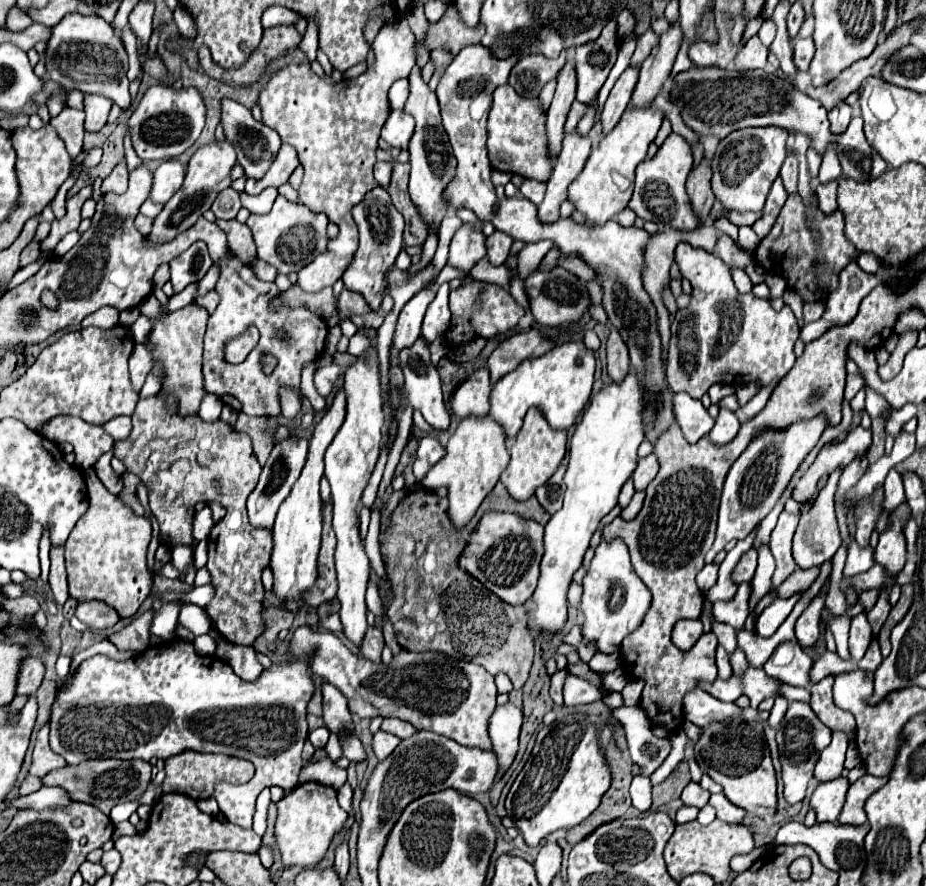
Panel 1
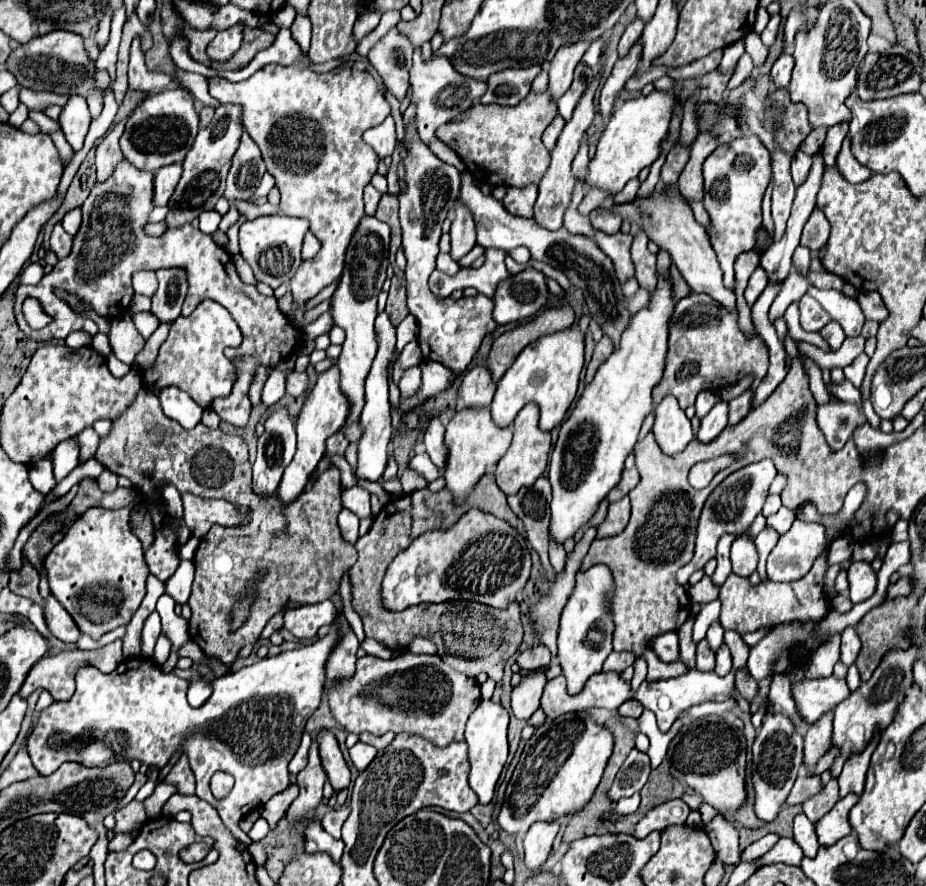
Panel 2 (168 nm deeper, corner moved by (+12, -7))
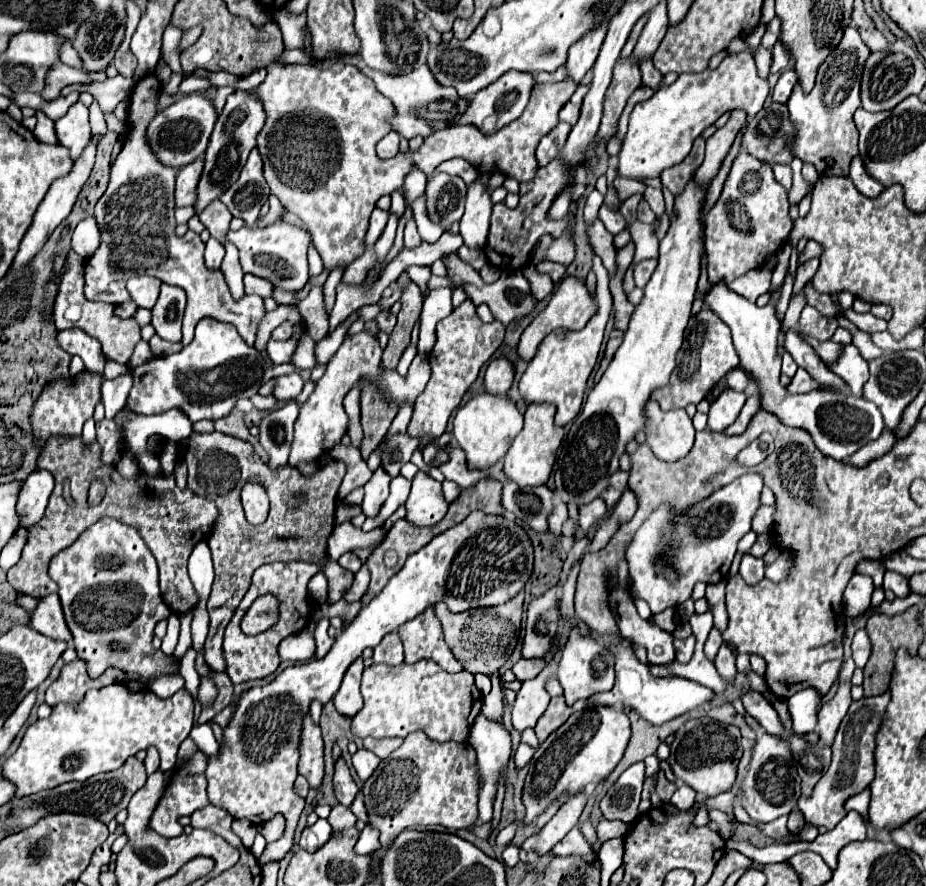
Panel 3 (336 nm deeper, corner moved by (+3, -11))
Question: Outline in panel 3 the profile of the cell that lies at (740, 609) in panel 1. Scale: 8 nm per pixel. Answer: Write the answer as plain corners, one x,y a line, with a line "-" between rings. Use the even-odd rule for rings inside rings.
689,636
687,640
677,640
677,662
689,662
693,658
693,650
695,650
695,636

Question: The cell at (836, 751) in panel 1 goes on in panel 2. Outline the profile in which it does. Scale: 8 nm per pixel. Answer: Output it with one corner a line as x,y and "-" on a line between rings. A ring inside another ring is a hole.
832,710
822,714
814,724
810,724
810,728
804,736
804,762
808,766
814,766
818,762
818,758
826,754
826,748
830,748
832,716
834,716

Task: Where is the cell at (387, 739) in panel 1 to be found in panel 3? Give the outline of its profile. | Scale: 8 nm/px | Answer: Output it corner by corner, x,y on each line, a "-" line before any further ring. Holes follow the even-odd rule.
361,748
353,754
353,766
355,766
361,780
367,780
373,774
373,770
379,766
379,762
381,762
381,758
365,748

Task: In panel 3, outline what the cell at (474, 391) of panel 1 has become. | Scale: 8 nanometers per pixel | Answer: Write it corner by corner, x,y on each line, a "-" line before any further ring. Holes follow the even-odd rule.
497,358
487,366
485,390
489,394
495,394
495,396
507,394
507,390
511,388
511,382
513,382
513,366
507,360

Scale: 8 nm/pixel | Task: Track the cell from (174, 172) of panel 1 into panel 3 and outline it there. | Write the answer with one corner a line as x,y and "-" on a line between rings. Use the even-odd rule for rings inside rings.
201,158
179,170
177,184
175,184
175,204
177,206
193,206
195,204
195,188
197,188
201,170
203,170

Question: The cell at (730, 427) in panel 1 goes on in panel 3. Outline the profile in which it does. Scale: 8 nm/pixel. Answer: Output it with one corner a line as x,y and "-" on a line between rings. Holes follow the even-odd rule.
727,390
723,392
709,410
709,422
707,428
711,432
725,432
739,416
743,404
745,404
745,394
743,392
735,392
735,390

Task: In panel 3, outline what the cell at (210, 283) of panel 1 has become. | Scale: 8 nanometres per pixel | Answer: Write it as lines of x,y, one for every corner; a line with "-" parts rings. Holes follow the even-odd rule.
141,340
141,342
135,346
135,352
133,352
129,364
145,364
145,362
151,360
151,358
155,358
155,354
151,352
151,346

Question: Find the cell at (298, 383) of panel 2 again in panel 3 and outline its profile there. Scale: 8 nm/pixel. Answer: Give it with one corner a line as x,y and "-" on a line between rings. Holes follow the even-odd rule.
287,374
287,376
279,376
273,394
281,400
281,402
291,402
295,400
297,394
301,394
303,390
303,378
299,374

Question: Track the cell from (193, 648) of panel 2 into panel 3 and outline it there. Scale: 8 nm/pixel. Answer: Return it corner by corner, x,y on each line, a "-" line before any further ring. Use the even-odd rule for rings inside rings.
101,518
91,528
87,528
69,548
53,556
49,566
49,576
59,586
59,598
63,604
67,626
73,634
73,642
79,658
87,660
89,676
97,678
105,668
115,666
127,674
139,674
147,680
155,680
163,674
177,674
180,661
175,656
167,656
151,646
153,628
159,620
167,618
171,610
163,604
159,592
159,570
151,550
139,536
139,532
127,524
121,524
115,518

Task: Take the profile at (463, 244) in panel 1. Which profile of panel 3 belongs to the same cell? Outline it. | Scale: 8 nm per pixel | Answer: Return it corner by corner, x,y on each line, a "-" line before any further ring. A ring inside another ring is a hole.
481,174
479,180
469,186
467,200
465,200
465,214
459,222
465,246
471,250
483,250
483,244
487,244
489,218
493,208
493,202
485,190
487,180
489,174

